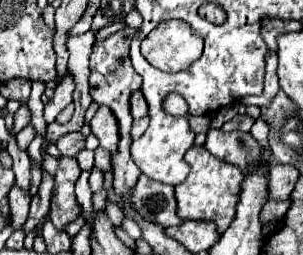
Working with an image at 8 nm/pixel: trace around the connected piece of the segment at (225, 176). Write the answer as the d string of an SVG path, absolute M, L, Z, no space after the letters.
M203 146L189 148L185 160L191 166L191 174L187 176L185 184L175 186L179 216L183 220L213 220L221 228L221 232L225 232L225 228L233 222L233 216L237 212L241 182L245 180L245 174L241 174L241 170L233 164L221 162Z

